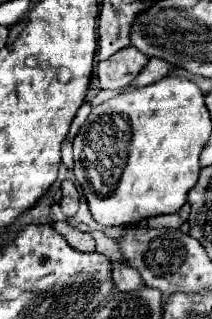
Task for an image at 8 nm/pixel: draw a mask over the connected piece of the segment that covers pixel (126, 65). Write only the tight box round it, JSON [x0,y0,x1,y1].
[97,46,149,90]

